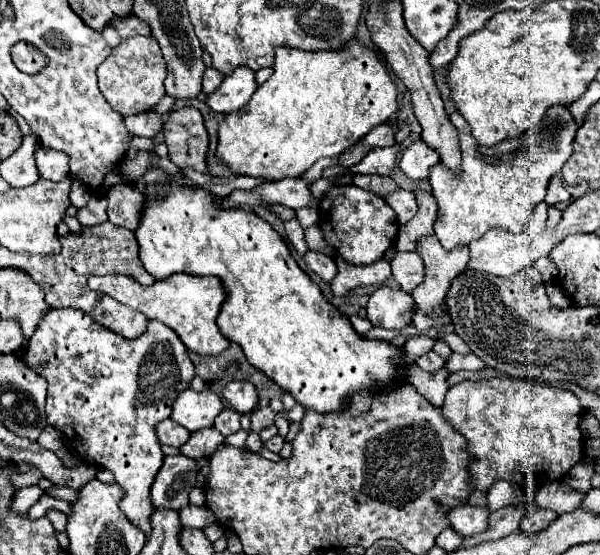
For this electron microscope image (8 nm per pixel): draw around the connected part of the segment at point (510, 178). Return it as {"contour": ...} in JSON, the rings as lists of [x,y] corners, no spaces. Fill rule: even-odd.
{"contour":[[[553,107],[547,111],[543,123],[525,133],[527,143],[523,149],[531,153],[527,157],[515,159],[515,163],[499,163],[487,161],[477,153],[477,143],[471,139],[471,129],[467,121],[455,111],[449,115],[453,127],[459,133],[459,149],[463,155],[461,175],[455,177],[441,163],[431,169],[429,183],[433,187],[433,197],[439,207],[439,217],[435,219],[435,235],[439,243],[451,251],[461,245],[469,245],[471,241],[483,237],[489,229],[505,229],[509,233],[521,233],[525,223],[529,221],[535,205],[545,199],[547,183],[555,171],[559,171],[573,151],[573,139],[577,133],[577,123],[569,113],[569,107]]]}

